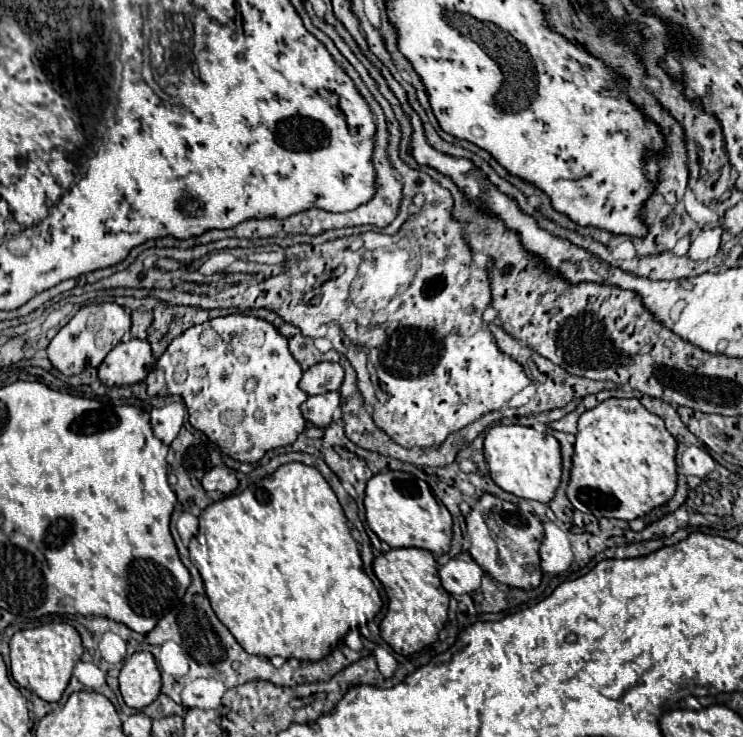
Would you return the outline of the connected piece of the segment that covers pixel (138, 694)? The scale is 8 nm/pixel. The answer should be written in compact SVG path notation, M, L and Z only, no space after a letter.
M136 652L126 658L120 670L120 694L126 706L142 710L160 694L160 672L150 652Z

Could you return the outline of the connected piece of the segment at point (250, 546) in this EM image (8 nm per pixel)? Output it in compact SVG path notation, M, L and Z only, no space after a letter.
M300 462L284 464L274 474L250 484L244 492L230 494L214 504L210 504L208 508L204 508L199 516L198 534L188 545L188 550L190 560L198 568L200 576L204 580L205 592L210 598L214 614L232 632L236 642L248 654L254 654L254 656L266 656L266 658L282 656L286 660L296 658L300 662L318 662L320 658L328 656L351 629L359 628L373 620L382 608L382 600L380 600L380 594L378 594L374 582L362 570L358 544L350 536L350 528L346 526L346 516L342 512L342 506L340 506L336 494L332 492L328 482L324 480L324 476L316 468L300 464Z

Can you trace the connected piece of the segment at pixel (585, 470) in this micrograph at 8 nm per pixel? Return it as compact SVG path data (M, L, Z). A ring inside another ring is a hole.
M608 398L596 408L586 410L578 420L578 432L574 442L570 484L566 496L570 504L596 518L620 518L634 520L648 514L652 508L666 504L676 492L676 440L664 428L662 418L650 414L636 398Z

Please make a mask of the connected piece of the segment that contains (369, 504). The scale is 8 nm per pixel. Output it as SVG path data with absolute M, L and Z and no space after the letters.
M380 472L368 480L364 506L368 526L390 548L416 546L438 556L450 550L452 516L446 506L434 498L430 486L424 480L418 480L408 472Z

